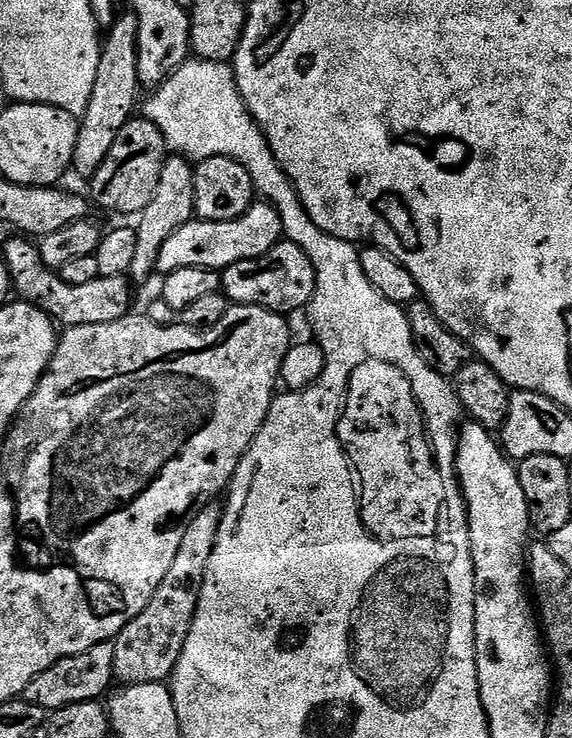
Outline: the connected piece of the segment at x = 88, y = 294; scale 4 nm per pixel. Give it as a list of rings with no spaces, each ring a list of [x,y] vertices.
[[[20,234],[13,237],[13,240],[5,242],[2,254],[10,270],[15,295],[23,303],[32,304],[39,311],[48,313],[57,325],[64,328],[102,326],[102,322],[114,322],[129,315],[134,284],[128,276],[99,276],[94,278],[94,282],[70,286],[70,282],[45,266],[39,247],[31,239]]]

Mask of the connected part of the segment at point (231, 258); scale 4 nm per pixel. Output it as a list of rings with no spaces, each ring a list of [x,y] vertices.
[[[267,202],[253,203],[252,208],[246,210],[246,214],[226,222],[193,218],[186,226],[174,230],[170,238],[166,238],[162,250],[158,250],[156,272],[167,274],[174,270],[182,270],[182,266],[202,266],[223,270],[234,266],[234,262],[242,262],[246,258],[258,258],[266,254],[266,250],[280,243],[283,236],[284,231],[278,210]]]

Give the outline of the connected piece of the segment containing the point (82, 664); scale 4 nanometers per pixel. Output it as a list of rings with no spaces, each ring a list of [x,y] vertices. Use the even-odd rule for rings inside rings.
[[[110,640],[90,646],[90,650],[82,650],[82,654],[70,654],[54,662],[50,670],[42,670],[42,674],[38,674],[38,678],[26,686],[22,699],[34,702],[34,706],[55,710],[62,706],[74,706],[74,702],[90,702],[107,697],[116,680],[115,657],[116,645]]]

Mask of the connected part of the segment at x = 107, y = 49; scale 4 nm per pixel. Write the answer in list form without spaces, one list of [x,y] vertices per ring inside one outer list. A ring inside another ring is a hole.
[[[125,11],[125,16],[117,15],[112,27],[107,29],[100,45],[98,74],[94,78],[94,90],[88,99],[84,115],[79,117],[78,142],[74,142],[74,158],[71,171],[84,178],[91,178],[106,162],[106,154],[114,147],[114,138],[118,130],[133,119],[138,101],[141,99],[142,85],[138,78],[138,18],[135,12]],[[136,99],[137,104],[136,104]]]

